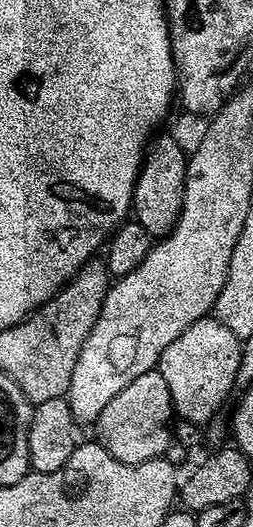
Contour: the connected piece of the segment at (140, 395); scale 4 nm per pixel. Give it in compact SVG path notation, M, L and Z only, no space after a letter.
M155 369L138 376L134 384L126 384L126 388L122 388L122 392L118 392L118 396L114 396L114 400L110 400L106 408L102 408L99 418L94 423L94 429L100 433L98 441L106 448L106 452L110 452L110 456L126 464L142 464L146 460L163 458L169 453L168 442L173 441L173 423L174 411L170 390L159 371Z

